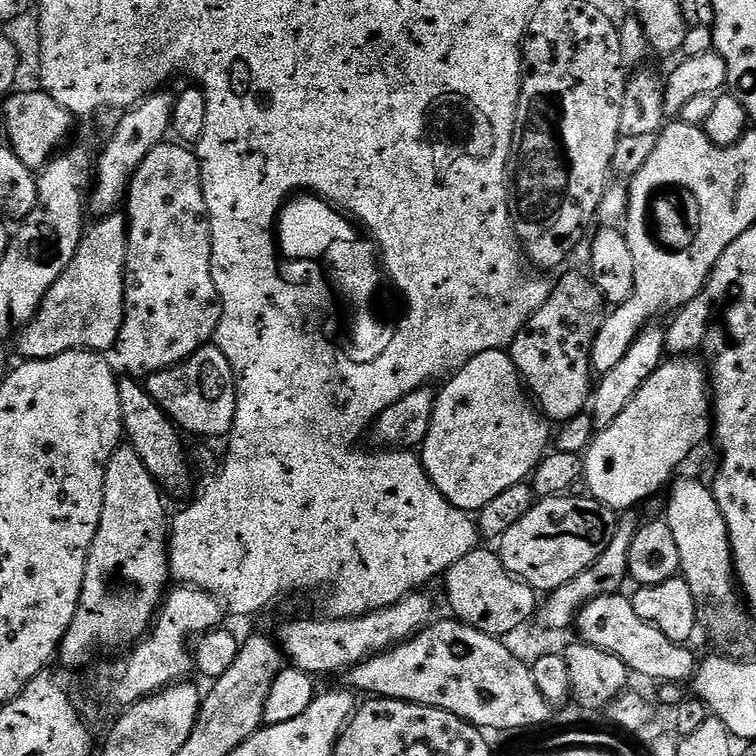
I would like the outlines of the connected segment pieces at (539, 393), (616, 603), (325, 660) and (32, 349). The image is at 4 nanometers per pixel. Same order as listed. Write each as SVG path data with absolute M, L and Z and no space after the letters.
M568 272L560 281L552 284L552 292L546 298L546 302L530 317L524 329L513 338L510 355L514 366L518 370L520 379L524 381L525 389L530 393L531 399L549 421L569 420L581 415L589 407L594 387L591 350L594 346L594 338L598 338L598 330L602 326L605 315L605 298L591 279L587 275L579 276L576 272Z
M627 595L599 596L582 605L574 617L574 632L583 643L598 646L598 650L606 650L614 654L614 658L622 658L629 673L636 675L637 672L648 680L679 685L680 680L688 682L696 675L698 656L691 652L691 647L670 642L660 630L642 622L642 618L634 614Z
M415 591L385 608L367 612L365 616L292 620L280 628L280 650L291 667L307 672L313 678L321 678L327 672L347 673L354 665L361 664L363 660L368 660L379 652L387 652L394 645L404 643L415 632L428 627L433 619L432 600L423 594L423 591Z
M113 214L97 219L95 223L93 228L91 225L85 231L70 266L62 270L58 282L54 282L46 298L42 298L36 317L29 322L28 327L19 332L14 348L21 352L24 360L49 360L58 354L77 350L108 354L120 341L124 321L124 267L128 253L128 222L123 215Z

